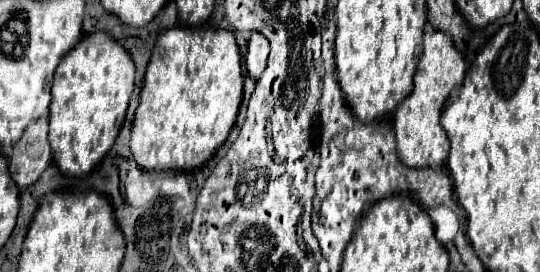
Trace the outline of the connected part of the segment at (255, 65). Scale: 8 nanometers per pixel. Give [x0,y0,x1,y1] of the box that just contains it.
[245,31,269,79]

